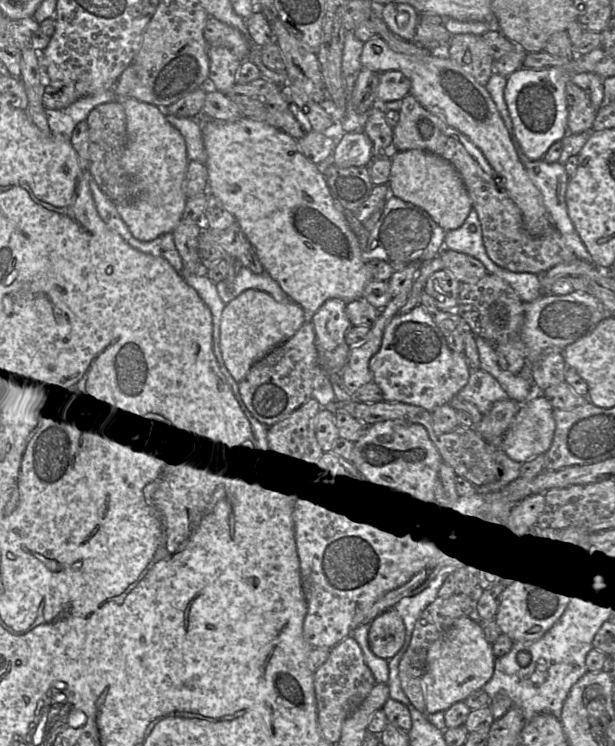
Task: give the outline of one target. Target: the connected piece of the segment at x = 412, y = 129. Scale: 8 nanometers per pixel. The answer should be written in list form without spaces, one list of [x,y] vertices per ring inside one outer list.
[[[408,94],[401,101],[399,121],[393,128],[397,150],[431,152],[448,160],[456,168],[478,213],[486,252],[495,264],[512,272],[544,274],[557,264],[578,259],[551,219],[547,230],[538,236],[532,236],[524,229],[521,210],[509,196],[503,179],[463,133],[426,110],[412,95]]]

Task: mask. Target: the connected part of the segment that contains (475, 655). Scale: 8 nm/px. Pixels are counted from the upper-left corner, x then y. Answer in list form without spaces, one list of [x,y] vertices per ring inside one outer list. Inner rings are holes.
[[[462,616],[454,620],[427,651],[426,670],[422,677],[426,713],[446,711],[483,688],[493,676],[495,660],[492,644],[485,638],[480,619],[476,621]]]

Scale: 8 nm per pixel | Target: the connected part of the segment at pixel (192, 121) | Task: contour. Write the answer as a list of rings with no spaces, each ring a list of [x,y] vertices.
[[[164,114],[165,119],[181,133],[186,145],[188,160],[205,164],[207,154],[204,148],[202,124],[200,118],[175,118]]]

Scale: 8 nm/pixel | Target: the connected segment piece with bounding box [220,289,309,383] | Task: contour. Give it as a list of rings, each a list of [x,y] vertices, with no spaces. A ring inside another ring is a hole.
[[[247,289],[231,300],[222,312],[220,349],[234,380],[240,383],[253,364],[294,336],[308,317],[296,302],[279,302],[267,292],[260,290]]]

